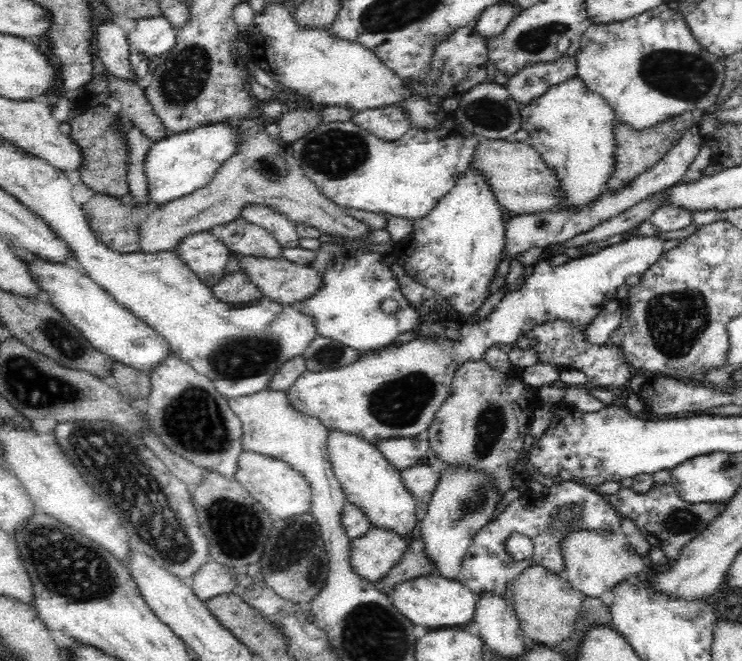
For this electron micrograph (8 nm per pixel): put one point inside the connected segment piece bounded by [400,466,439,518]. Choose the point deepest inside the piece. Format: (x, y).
(421, 480)

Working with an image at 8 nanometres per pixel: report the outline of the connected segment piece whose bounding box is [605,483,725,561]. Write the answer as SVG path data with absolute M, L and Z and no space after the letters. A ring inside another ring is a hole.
M654 484L648 492L634 492L633 488L621 488L616 494L605 496L605 499L623 518L635 522L636 528L664 551L669 561L676 561L681 550L700 534L716 518L725 503L690 504L682 500L670 484Z

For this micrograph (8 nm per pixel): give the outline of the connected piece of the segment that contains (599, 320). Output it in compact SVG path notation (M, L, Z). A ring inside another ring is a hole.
M611 299L606 302L602 312L586 327L588 342L599 346L607 345L611 332L620 328L620 322L622 322L622 310L619 301Z

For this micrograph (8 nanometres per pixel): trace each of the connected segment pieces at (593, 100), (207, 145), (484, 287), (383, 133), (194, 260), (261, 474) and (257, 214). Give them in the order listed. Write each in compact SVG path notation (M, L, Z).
M580 77L572 78L564 84L552 86L542 96L533 98L530 102L519 105L521 114L521 128L528 131L527 140L546 162L561 190L562 206L559 211L578 211L594 205L604 194L604 186L609 182L616 170L614 152L616 150L616 137L614 136L615 120L614 109L609 102L595 92L588 90Z
M228 121L218 126L176 132L160 142L153 143L148 148L143 162L148 203L161 208L204 188L212 180L224 159L236 150L237 138L235 128L231 128L232 125L234 123Z
M470 168L427 216L415 220L413 232L395 243L390 253L396 257L397 264L402 266L407 276L416 280L423 288L432 289L437 298L452 306L452 310L462 321L470 321L491 296L490 287L497 278L502 253L505 252L507 222L487 182L479 176L477 170Z
M384 105L358 111L350 120L384 139L399 139L412 127L410 111L402 105Z
M209 231L194 234L175 250L181 252L180 257L186 261L188 267L212 288L225 276L224 270L226 270L228 259L234 256L234 253L225 246L225 243L215 238Z
M244 451L238 458L238 470L234 478L250 492L254 500L258 501L272 518L288 518L311 510L310 484L301 472L294 470L283 460Z
M251 205L241 213L245 222L250 222L272 234L283 249L299 246L300 236L296 232L296 222L277 212L270 206Z

